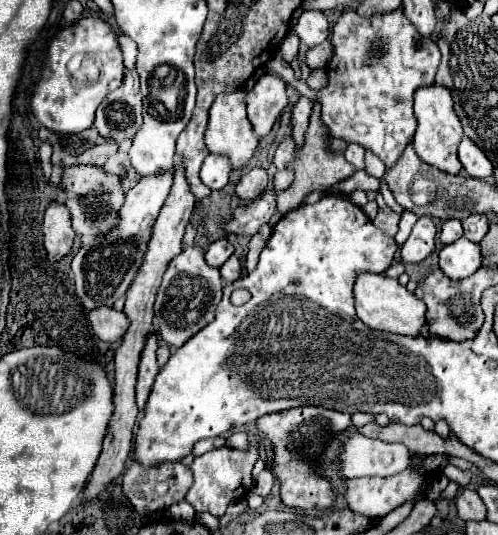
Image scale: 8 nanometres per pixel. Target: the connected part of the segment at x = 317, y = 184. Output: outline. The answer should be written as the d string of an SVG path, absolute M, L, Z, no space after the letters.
M314 102L314 110L312 110L312 116L310 116L310 126L306 130L304 148L300 152L296 152L296 160L292 162L292 166L288 166L288 168L292 168L296 172L296 178L294 178L294 182L292 182L292 186L288 190L276 192L276 196L278 196L278 210L282 214L288 214L288 212L292 212L292 208L300 206L306 194L310 194L314 190L324 192L332 184L336 184L336 182L348 178L350 174L354 174L354 166L348 164L346 158L340 152L332 152L330 140L332 140L332 136L328 134L328 128L320 122L320 104Z

